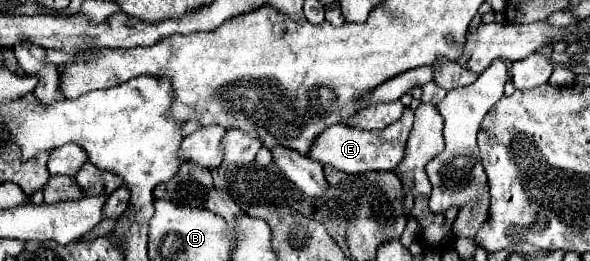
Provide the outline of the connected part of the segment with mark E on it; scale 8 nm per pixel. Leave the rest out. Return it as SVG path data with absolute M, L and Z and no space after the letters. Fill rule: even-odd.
M405 109L403 117L383 131L363 131L347 125L331 125L311 143L311 157L321 165L331 165L345 173L365 173L365 171L395 171L397 163L405 155L405 143L413 125L413 111Z

